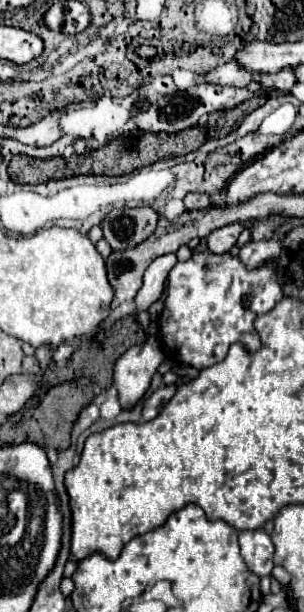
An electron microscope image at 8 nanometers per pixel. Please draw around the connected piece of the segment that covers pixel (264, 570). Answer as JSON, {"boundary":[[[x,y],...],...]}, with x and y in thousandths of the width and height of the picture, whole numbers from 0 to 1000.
{"boundary":[[[865,864],[839,868],[793,868],[786,871],[786,894],[793,910],[806,913],[813,926],[852,940],[891,940],[898,930],[898,887],[891,877]]]}

